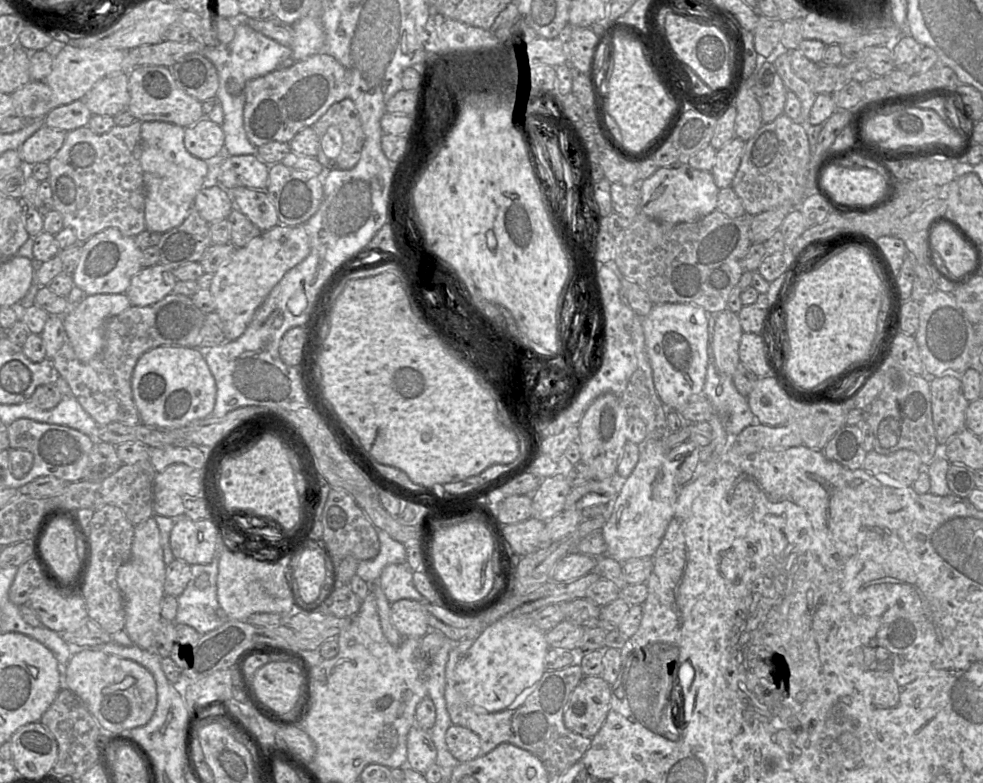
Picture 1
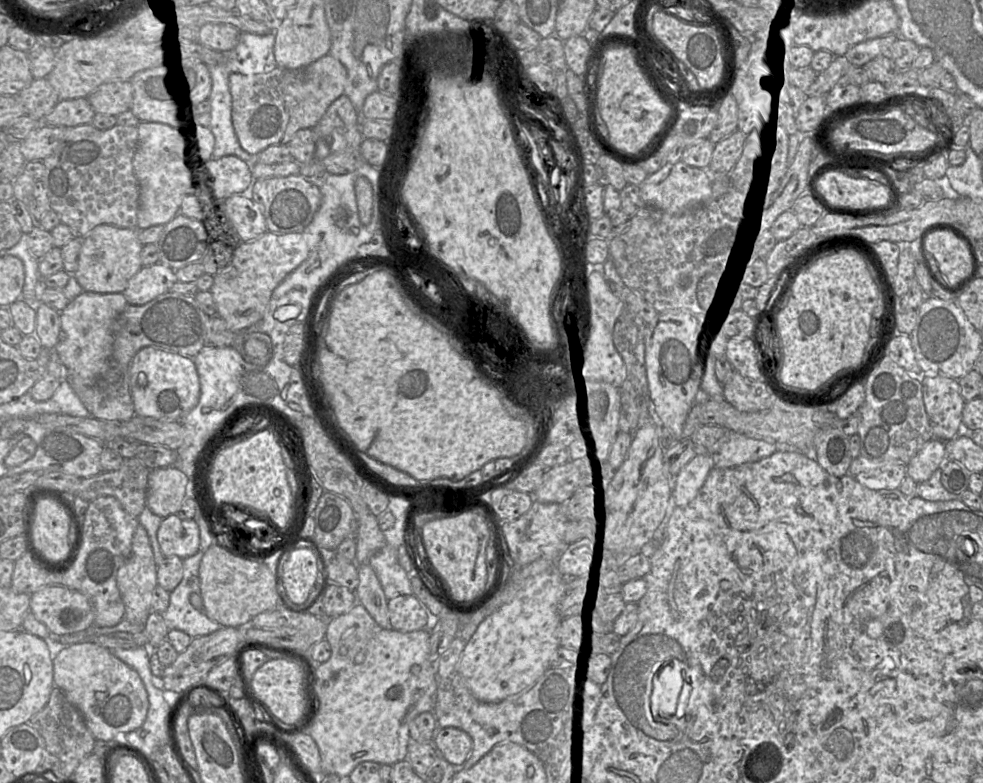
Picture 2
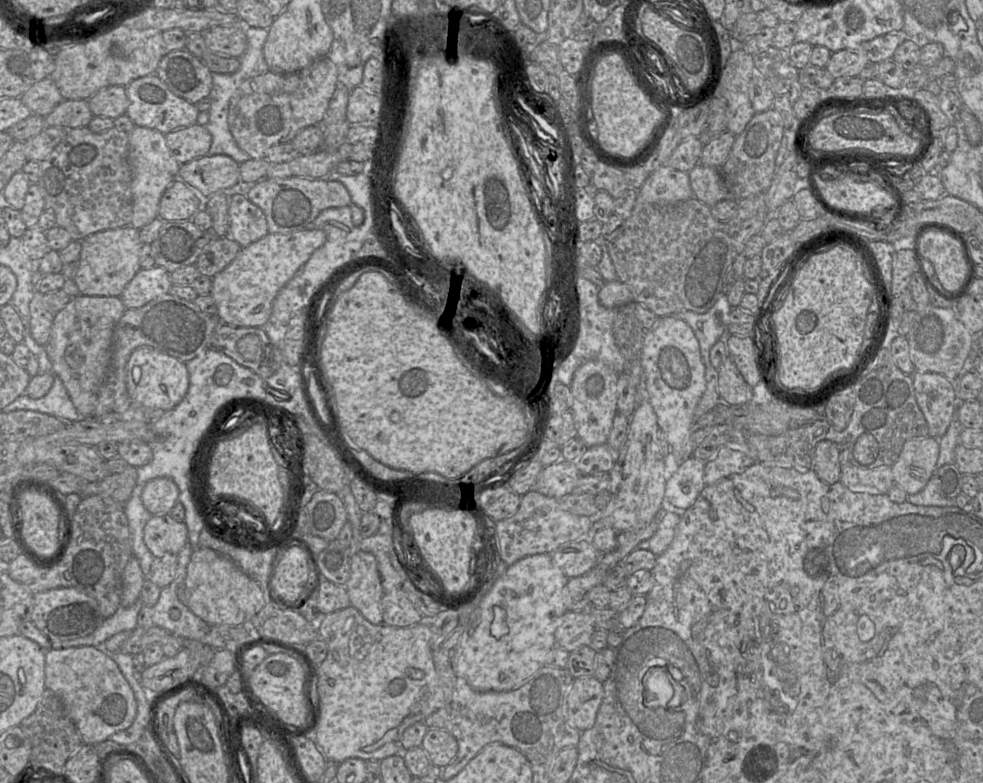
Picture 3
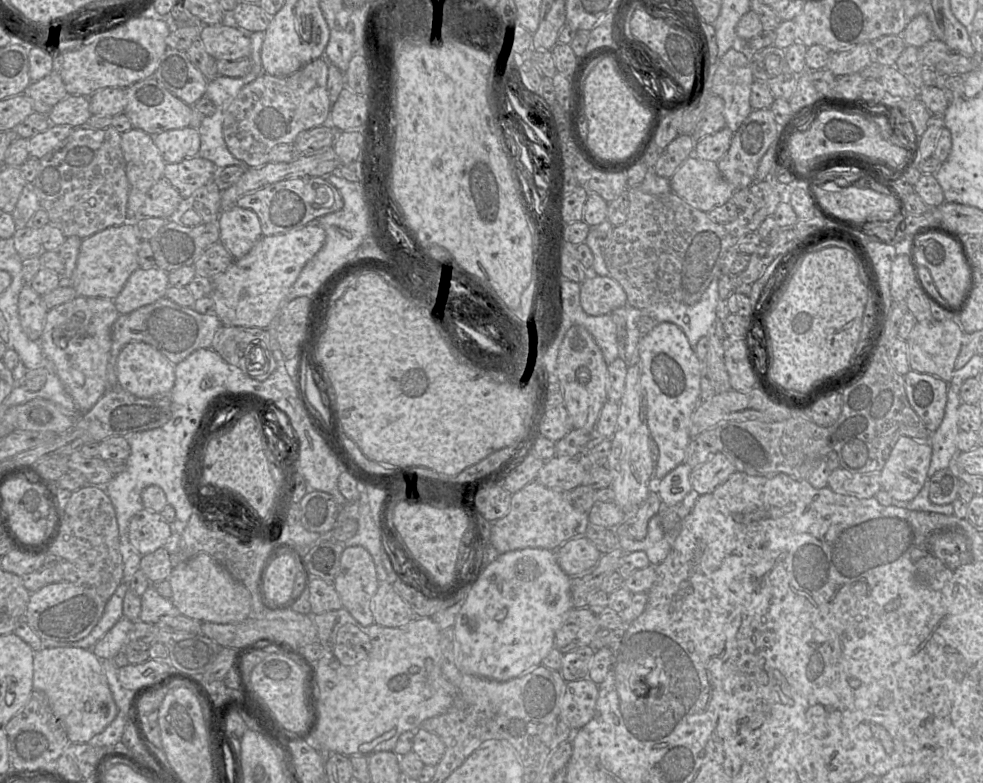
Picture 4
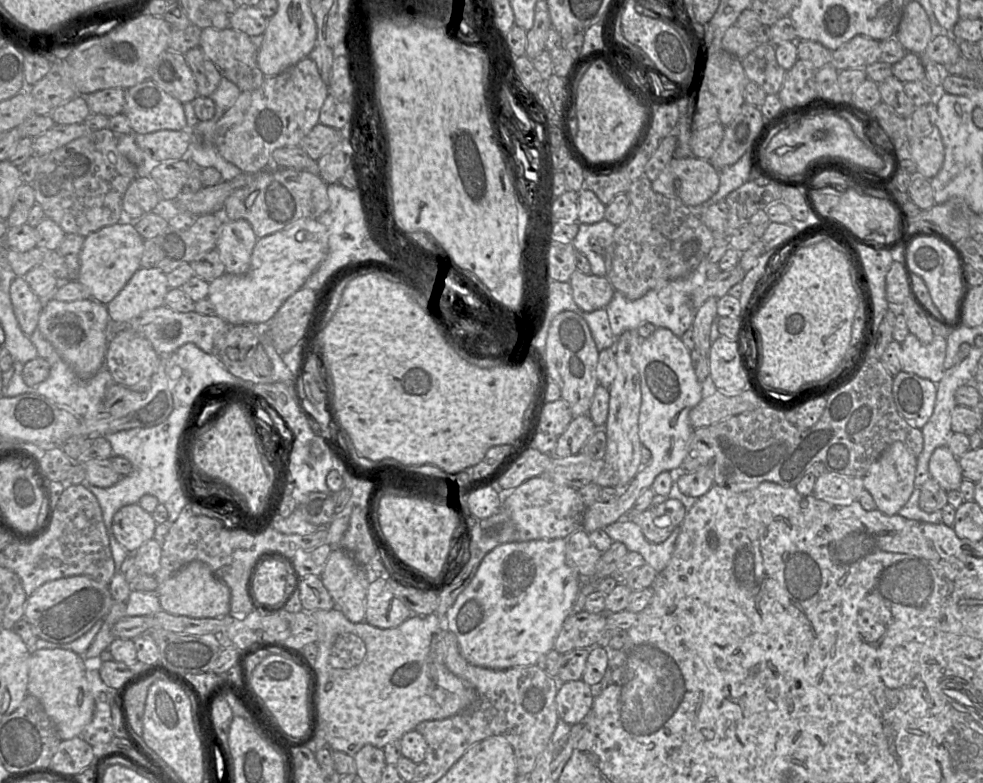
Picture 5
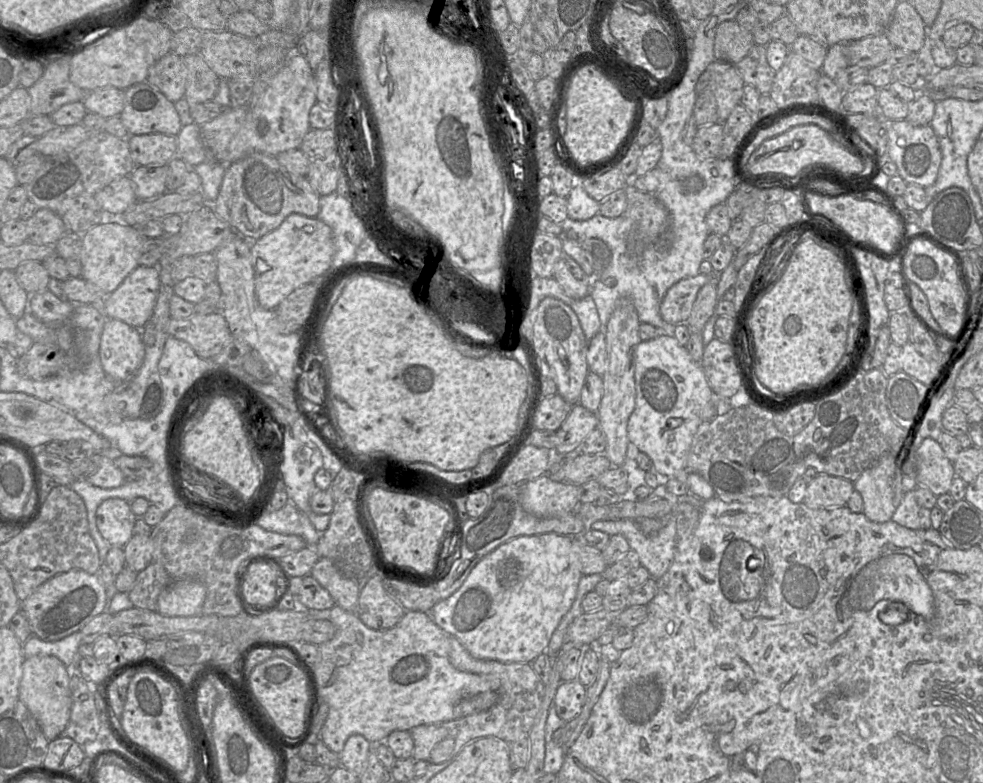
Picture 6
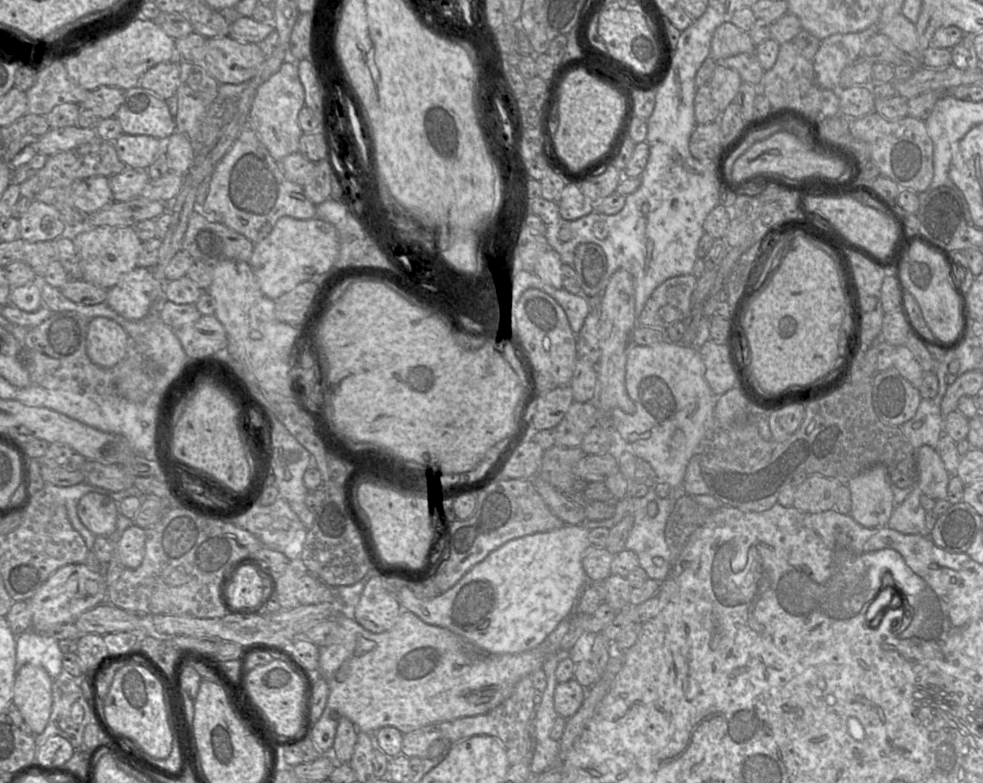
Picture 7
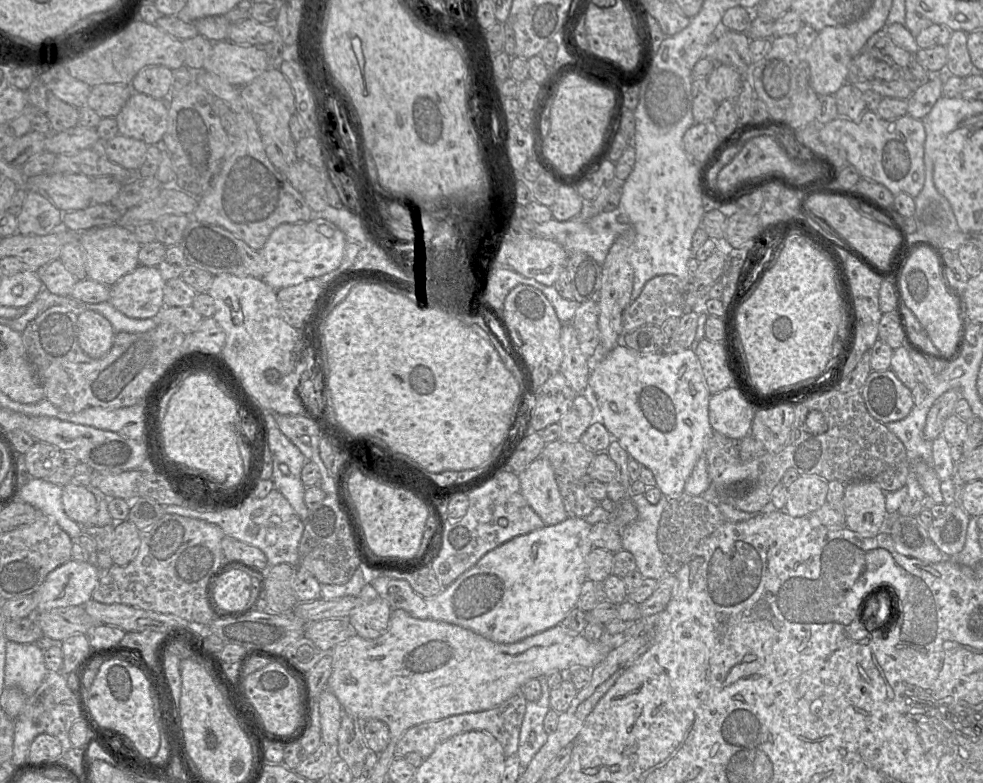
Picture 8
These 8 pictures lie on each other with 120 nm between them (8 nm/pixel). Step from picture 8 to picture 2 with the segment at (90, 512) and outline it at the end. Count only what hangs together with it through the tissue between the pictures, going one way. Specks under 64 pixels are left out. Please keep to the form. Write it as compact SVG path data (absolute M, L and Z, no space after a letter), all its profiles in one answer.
M170 515L162 520L157 531L157 541L165 557L188 558L200 549L199 526L194 519Z

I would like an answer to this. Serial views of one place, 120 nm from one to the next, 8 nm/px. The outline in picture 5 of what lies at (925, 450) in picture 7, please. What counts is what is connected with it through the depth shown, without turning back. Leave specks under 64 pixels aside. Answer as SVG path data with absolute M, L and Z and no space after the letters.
M947 446L935 449L929 460L930 477L944 490L958 490L963 480L958 458Z

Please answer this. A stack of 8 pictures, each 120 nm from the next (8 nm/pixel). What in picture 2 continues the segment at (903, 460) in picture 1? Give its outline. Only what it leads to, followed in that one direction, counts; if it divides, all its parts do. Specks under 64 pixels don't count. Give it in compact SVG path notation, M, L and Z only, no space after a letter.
M857 457L852 460L847 475L872 490L893 490L907 476L907 464L901 460L870 461Z

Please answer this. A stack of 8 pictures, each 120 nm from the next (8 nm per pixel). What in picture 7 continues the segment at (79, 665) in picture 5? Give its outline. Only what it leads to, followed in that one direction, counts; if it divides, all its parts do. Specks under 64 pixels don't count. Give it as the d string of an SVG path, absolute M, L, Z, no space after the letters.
M25 664L16 673L12 703L35 735L41 734L48 723L52 684L53 679L41 666Z

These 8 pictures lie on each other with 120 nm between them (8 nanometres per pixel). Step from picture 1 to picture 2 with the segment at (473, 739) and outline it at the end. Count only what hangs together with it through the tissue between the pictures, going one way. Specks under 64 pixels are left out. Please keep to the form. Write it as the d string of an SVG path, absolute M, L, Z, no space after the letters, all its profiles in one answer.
M437 728L433 745L445 760L454 766L461 766L472 752L473 740L459 728Z

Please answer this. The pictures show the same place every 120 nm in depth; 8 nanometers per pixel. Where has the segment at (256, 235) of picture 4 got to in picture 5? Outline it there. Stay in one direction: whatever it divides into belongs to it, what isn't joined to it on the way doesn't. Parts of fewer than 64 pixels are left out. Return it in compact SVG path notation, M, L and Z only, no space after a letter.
M224 219L216 250L225 266L226 273L243 275L248 272L257 240L248 221Z

